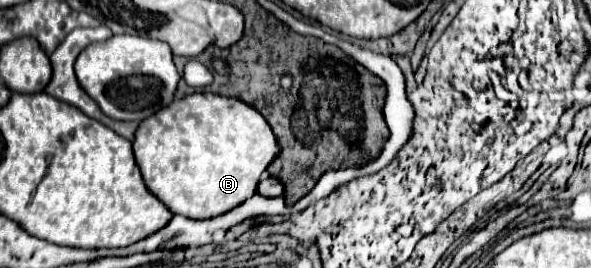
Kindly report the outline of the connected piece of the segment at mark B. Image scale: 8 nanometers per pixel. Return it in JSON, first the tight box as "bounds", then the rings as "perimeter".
{"bounds":[133,93,279,219],"perimeter":[[[191,93],[183,99],[175,99],[173,105],[159,109],[153,117],[139,123],[133,139],[133,155],[143,173],[145,185],[151,193],[169,207],[171,213],[189,219],[217,217],[257,191],[257,183],[267,165],[277,157],[279,145],[265,117],[251,105],[215,95],[215,93]]]}

